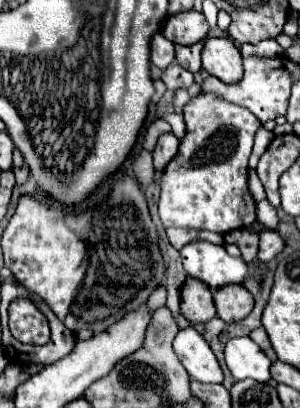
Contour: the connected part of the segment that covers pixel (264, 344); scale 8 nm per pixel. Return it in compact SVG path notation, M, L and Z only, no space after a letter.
M263 327L251 331L249 337L251 337L251 339L265 351L265 355L267 355L271 361L277 361L277 355L275 355L275 351L273 351L273 347L271 347L271 343L269 343L269 337L267 337L267 333L265 333Z

